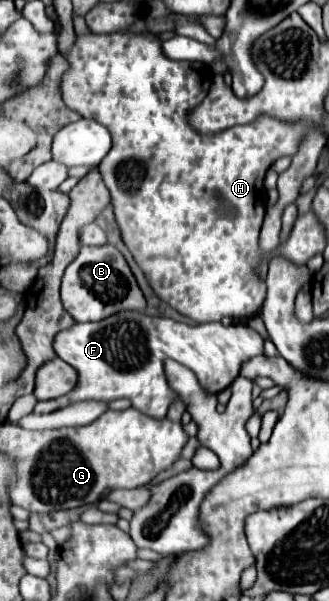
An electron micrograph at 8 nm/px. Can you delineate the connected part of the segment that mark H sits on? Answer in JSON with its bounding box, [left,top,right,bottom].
[61,33,303,323]

